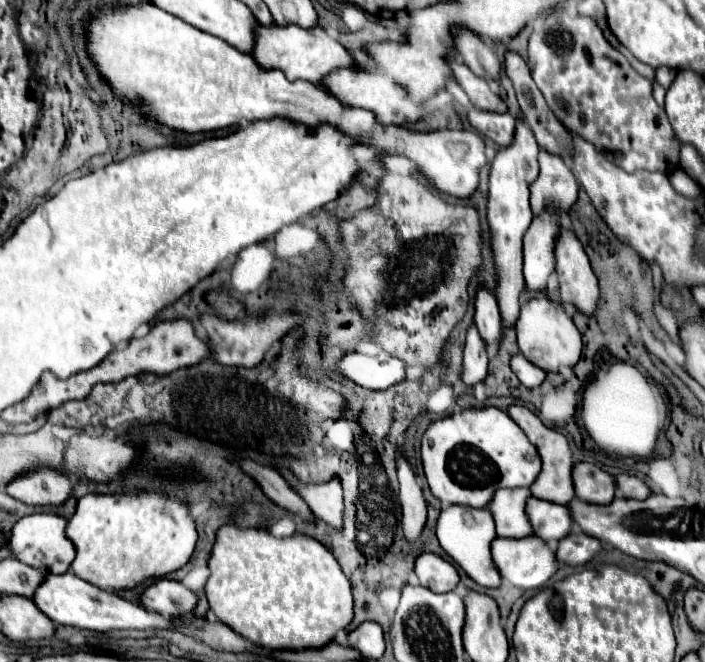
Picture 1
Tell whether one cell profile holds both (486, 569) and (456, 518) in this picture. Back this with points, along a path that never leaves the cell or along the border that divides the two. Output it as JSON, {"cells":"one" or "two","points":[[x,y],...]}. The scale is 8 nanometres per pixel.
{"cells":"one","points":[[471,547]]}

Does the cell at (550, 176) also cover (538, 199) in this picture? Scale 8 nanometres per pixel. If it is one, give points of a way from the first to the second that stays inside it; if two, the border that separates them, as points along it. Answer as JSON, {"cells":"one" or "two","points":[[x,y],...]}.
{"cells":"one","points":[[539,187]]}

